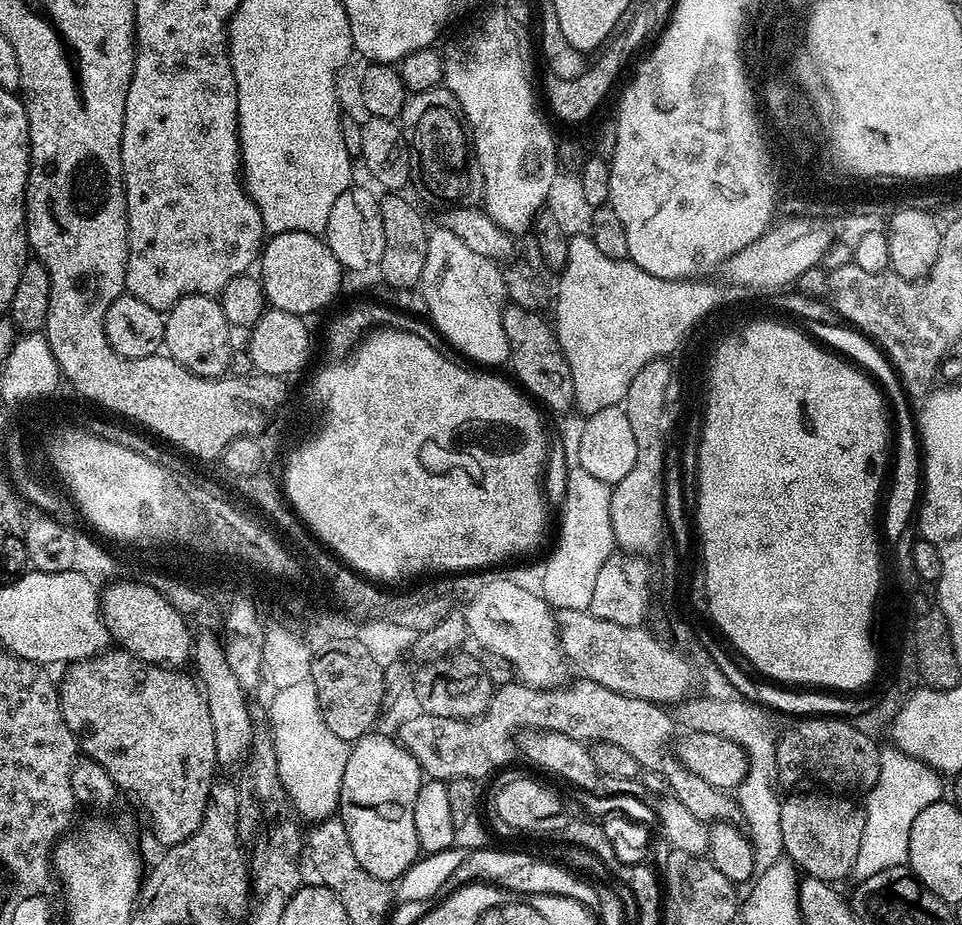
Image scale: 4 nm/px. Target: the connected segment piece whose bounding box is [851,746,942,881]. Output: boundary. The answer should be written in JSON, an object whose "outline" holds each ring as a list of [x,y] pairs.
{"outline":[[[891,747],[880,748],[878,782],[866,793],[865,800],[868,801],[862,804],[865,825],[858,858],[851,873],[857,881],[870,878],[887,868],[905,867],[910,854],[910,830],[914,830],[914,818],[918,818],[918,814],[922,814],[926,806],[942,799],[941,773],[932,769],[929,764],[906,755],[899,747]]]}

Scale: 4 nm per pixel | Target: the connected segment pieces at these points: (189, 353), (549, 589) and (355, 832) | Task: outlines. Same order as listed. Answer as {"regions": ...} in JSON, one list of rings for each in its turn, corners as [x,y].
{"regions":[[[[215,295],[183,296],[174,307],[167,309],[164,321],[163,347],[166,349],[167,355],[177,360],[183,368],[188,368],[195,376],[219,378],[229,371],[230,365],[234,360],[232,340],[228,337],[228,332],[230,333],[228,315],[224,313],[224,307],[220,305],[219,299]]],[[[578,466],[568,476],[568,485],[564,488],[564,505],[560,508],[560,533],[556,536],[556,549],[548,556],[548,565],[544,568],[545,597],[564,596],[563,603],[574,610],[587,609],[590,598],[594,598],[594,582],[598,582],[598,570],[614,552],[612,527],[610,526],[610,504],[612,503],[612,488],[606,482],[598,482],[591,474],[586,474]]],[[[379,730],[367,732],[349,747],[346,758],[346,774],[342,774],[338,818],[346,826],[354,858],[362,862],[362,870],[374,874],[374,878],[389,882],[399,881],[421,858],[418,830],[414,830],[414,798],[422,783],[420,763],[409,754],[399,739],[383,736]]]]}

